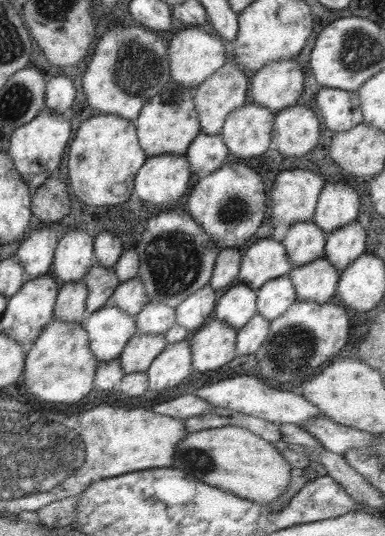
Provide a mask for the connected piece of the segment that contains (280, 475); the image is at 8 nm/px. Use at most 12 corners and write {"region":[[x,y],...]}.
{"region":[[240,426],[187,434],[173,468],[262,505],[290,464]]}

